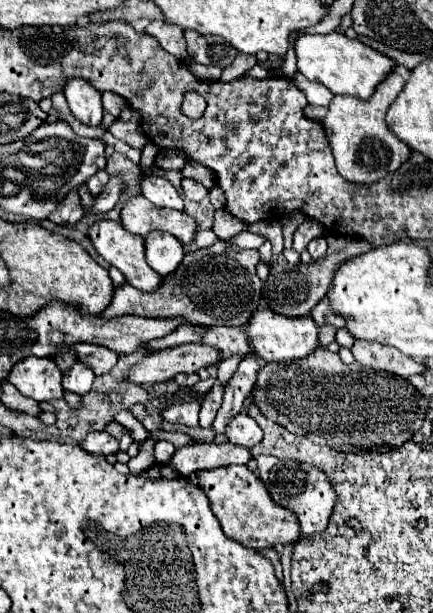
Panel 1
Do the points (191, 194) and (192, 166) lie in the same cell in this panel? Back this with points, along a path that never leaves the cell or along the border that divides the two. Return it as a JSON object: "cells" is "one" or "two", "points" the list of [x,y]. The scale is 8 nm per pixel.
{"cells":"two","points":[[183,178],[191,178],[192,180],[201,182],[202,186],[205,186],[209,191]]}

